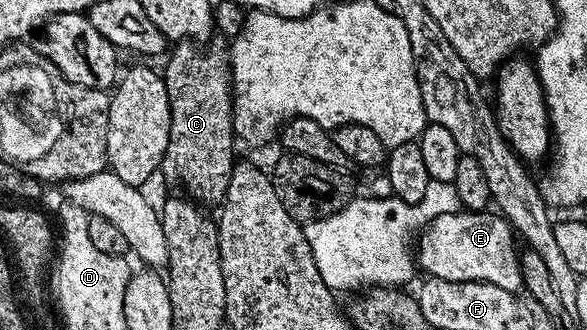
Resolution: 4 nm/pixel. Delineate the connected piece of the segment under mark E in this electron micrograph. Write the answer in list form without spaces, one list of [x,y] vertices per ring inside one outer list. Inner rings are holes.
[[[460,208],[456,214],[437,216],[427,225],[417,238],[417,266],[424,275],[450,282],[488,282],[497,288],[505,288],[512,292],[524,289],[523,276],[519,267],[520,251],[515,250],[517,235],[507,219],[498,212],[482,210],[465,210]]]

